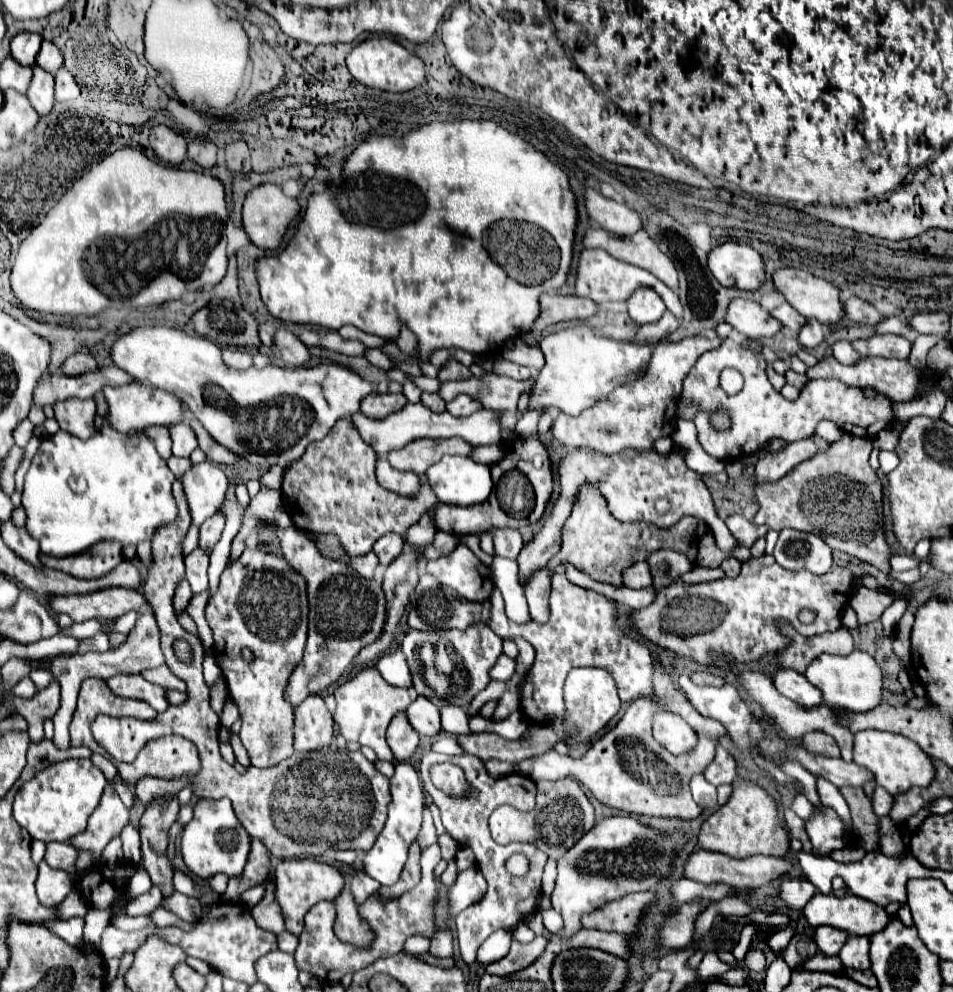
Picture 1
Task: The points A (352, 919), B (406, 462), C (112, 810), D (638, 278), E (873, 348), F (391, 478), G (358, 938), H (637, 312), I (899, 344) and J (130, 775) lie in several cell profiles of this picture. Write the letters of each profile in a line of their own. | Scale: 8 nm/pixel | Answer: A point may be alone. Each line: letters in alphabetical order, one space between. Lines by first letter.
A G
B
C
D
E I
F
H
J

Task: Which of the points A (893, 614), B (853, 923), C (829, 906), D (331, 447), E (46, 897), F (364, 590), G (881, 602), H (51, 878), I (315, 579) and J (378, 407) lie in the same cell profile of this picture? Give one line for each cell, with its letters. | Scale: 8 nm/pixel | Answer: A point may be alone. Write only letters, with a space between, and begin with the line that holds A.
A
B C
D
E H
F I
G
J

